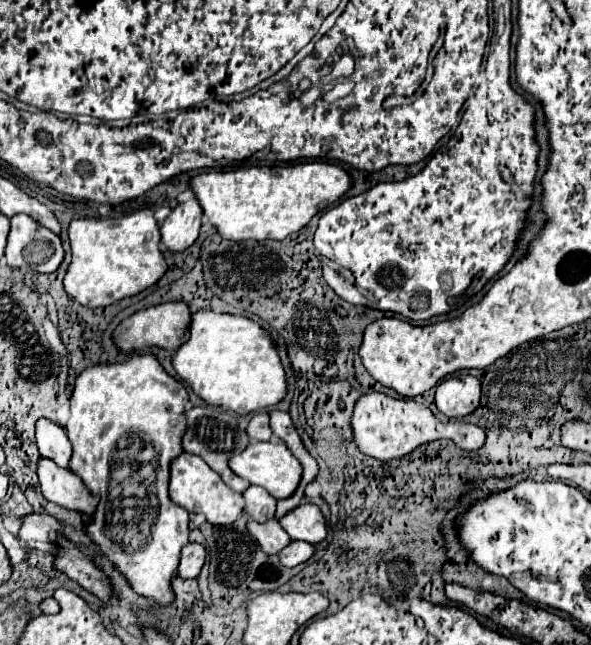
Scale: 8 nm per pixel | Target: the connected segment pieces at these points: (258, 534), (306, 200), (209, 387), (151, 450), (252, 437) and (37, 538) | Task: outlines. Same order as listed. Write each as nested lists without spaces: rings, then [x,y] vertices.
[[[269,519],[265,523],[249,521],[247,529],[257,539],[259,547],[269,555],[275,555],[277,551],[281,551],[291,541],[289,535],[279,527],[279,521],[275,521],[275,519]]]
[[[311,161],[311,163],[295,163],[295,165],[275,165],[275,167],[237,167],[231,171],[205,171],[189,179],[189,187],[195,193],[203,215],[215,225],[217,233],[229,241],[265,241],[265,239],[285,239],[289,233],[305,227],[311,217],[331,203],[335,203],[349,187],[351,177],[333,163]]]
[[[211,309],[191,313],[191,327],[189,339],[173,353],[173,367],[175,373],[209,405],[213,407],[227,407],[239,415],[247,415],[259,411],[263,407],[275,405],[285,397],[285,371],[281,367],[281,359],[277,349],[267,335],[267,331],[257,325],[253,319],[243,315],[229,315],[229,313],[215,313]]]
[[[147,353],[147,355],[133,355],[129,361],[125,363],[113,363],[113,365],[95,365],[95,367],[89,367],[85,369],[77,381],[75,381],[75,389],[73,389],[73,395],[71,395],[71,415],[69,415],[69,421],[65,425],[65,431],[67,431],[67,437],[73,445],[73,455],[71,455],[71,461],[69,461],[69,469],[73,473],[77,473],[83,483],[87,485],[87,489],[91,491],[91,495],[99,497],[99,505],[95,509],[95,513],[91,515],[89,523],[85,525],[85,531],[87,535],[99,545],[99,549],[107,555],[107,559],[115,565],[115,569],[127,579],[127,583],[131,585],[131,589],[137,593],[137,595],[143,595],[147,599],[151,599],[155,605],[169,605],[173,603],[173,587],[171,587],[171,579],[175,577],[177,573],[177,567],[179,567],[179,553],[181,549],[189,543],[189,513],[185,509],[181,509],[179,505],[175,505],[171,499],[169,499],[169,493],[167,493],[167,485],[169,485],[169,463],[183,451],[181,447],[181,435],[185,433],[185,417],[183,417],[183,411],[185,411],[185,403],[189,401],[187,397],[187,391],[185,387],[169,377],[163,367],[159,365],[159,361],[155,359],[155,355]]]
[[[255,413],[247,425],[247,435],[249,441],[257,443],[257,441],[269,441],[271,439],[271,427],[269,427],[269,415],[267,413]]]
[[[29,513],[21,517],[21,529],[15,535],[21,539],[29,549],[41,549],[41,551],[55,551],[55,541],[59,537],[59,523],[49,515],[37,515]]]

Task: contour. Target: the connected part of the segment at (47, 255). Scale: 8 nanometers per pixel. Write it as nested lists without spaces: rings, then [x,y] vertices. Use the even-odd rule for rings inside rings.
[[[29,215],[11,217],[5,259],[11,267],[31,267],[37,273],[53,273],[63,261],[59,235],[41,227]]]

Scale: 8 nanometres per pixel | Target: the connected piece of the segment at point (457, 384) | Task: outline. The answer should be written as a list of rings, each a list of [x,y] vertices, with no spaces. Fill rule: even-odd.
[[[473,375],[447,377],[437,385],[435,403],[447,417],[465,417],[479,407],[481,383]]]

